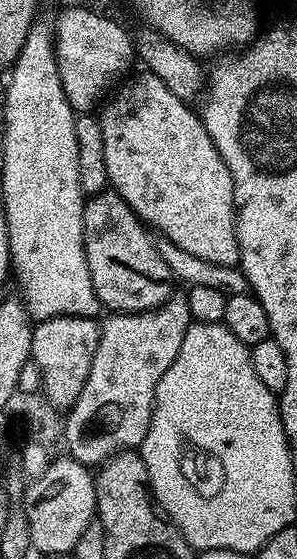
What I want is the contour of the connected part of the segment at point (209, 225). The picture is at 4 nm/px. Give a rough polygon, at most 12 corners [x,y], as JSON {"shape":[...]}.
{"shape":[[141,72],[98,114],[145,227],[236,266],[234,180],[203,117]]}

